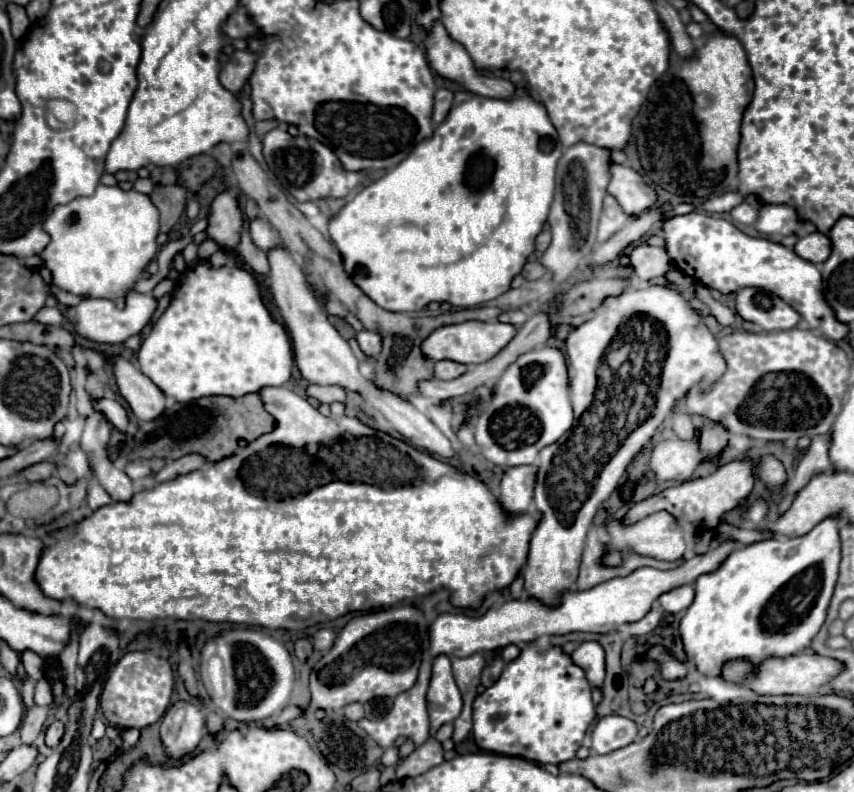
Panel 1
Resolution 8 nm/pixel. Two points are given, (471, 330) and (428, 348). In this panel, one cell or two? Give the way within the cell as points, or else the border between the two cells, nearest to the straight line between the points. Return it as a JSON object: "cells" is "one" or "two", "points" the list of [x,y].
{"cells":"one","points":[[435,341]]}

